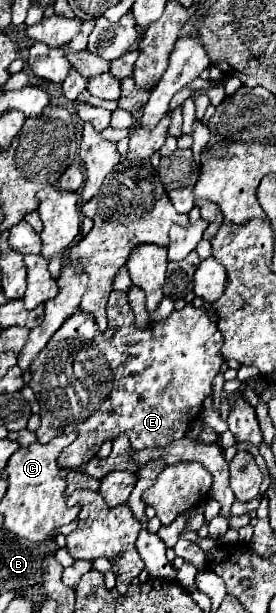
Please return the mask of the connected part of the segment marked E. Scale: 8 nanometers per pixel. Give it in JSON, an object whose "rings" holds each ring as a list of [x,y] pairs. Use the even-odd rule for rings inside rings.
{"rings":[[[114,290],[108,298],[106,312],[106,332],[98,330],[94,316],[82,310],[74,312],[30,364],[32,378],[28,386],[34,390],[34,394],[38,394],[42,418],[42,426],[36,432],[38,442],[46,444],[52,438],[72,430],[78,430],[80,434],[60,454],[62,468],[80,468],[88,464],[100,450],[102,442],[114,440],[118,434],[126,434],[134,450],[160,448],[164,444],[170,444],[172,440],[180,440],[202,410],[204,398],[212,396],[212,380],[220,372],[220,366],[224,362],[220,354],[220,330],[210,320],[204,308],[186,304],[182,310],[174,310],[166,320],[138,330],[134,326],[134,314],[128,306],[128,296]]]}

